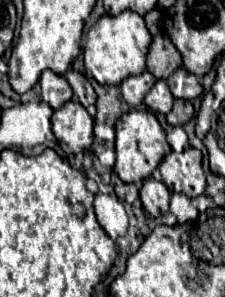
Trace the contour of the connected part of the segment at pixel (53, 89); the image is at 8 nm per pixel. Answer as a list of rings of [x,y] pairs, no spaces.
[[[44,70],[40,76],[42,86],[42,100],[50,104],[50,108],[60,108],[68,100],[72,100],[72,88],[64,76],[54,74],[52,70]]]

